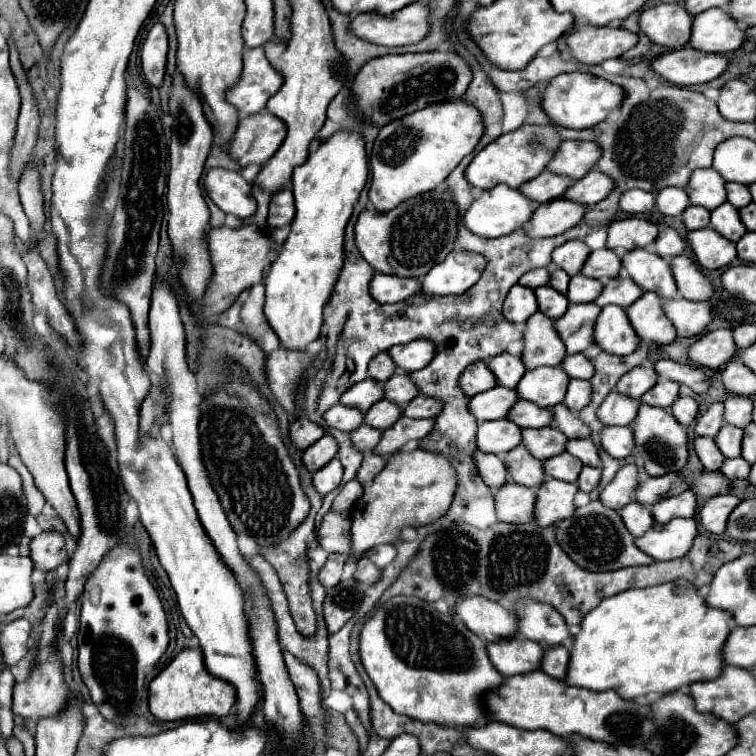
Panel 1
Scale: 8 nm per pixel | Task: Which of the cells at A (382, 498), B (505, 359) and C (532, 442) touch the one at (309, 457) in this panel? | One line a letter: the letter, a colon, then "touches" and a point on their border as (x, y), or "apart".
A: apart
B: apart
C: apart

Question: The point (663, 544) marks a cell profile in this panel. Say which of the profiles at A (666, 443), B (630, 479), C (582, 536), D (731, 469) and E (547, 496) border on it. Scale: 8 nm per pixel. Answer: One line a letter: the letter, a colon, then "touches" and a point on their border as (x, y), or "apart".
A: apart
B: apart
C: touches (642, 550)
D: apart
E: apart

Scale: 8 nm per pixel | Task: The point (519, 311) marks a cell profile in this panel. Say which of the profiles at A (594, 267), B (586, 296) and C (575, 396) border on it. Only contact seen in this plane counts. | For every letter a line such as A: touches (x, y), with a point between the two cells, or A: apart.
A: apart
B: apart
C: apart

